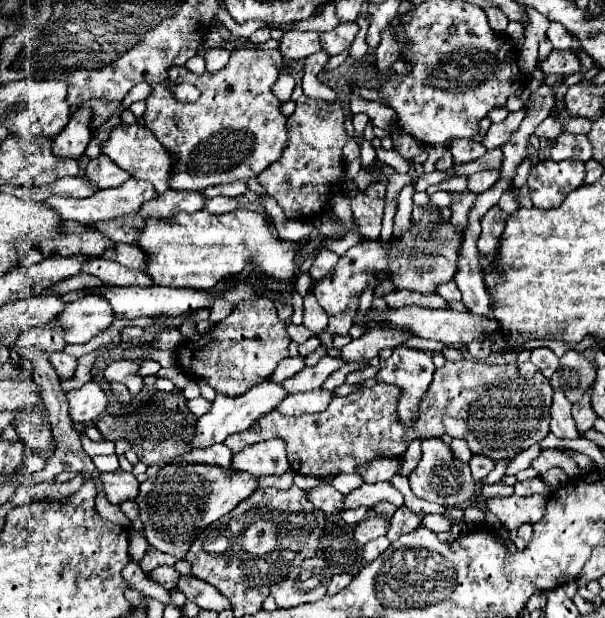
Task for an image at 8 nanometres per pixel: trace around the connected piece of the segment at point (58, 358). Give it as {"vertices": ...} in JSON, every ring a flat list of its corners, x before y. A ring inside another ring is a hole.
{"vertices":[[54,352,50,356,50,362,56,370,56,374,60,378,74,378,74,370,76,370,76,358,72,358,70,354,64,354,64,352]]}

